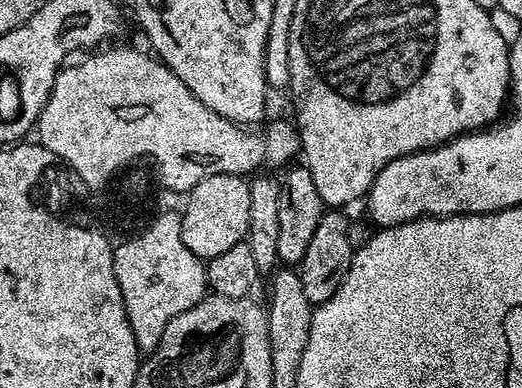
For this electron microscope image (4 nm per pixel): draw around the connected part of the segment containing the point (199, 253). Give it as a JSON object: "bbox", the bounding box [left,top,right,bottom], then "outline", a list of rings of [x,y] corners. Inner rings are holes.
{"bbox":[181,174,249,260],"outline":[[[217,174],[200,180],[185,195],[186,210],[181,211],[184,244],[196,257],[209,260],[228,252],[232,244],[243,241],[248,228],[249,181],[240,174]]]}

